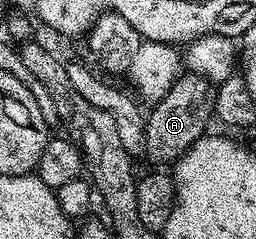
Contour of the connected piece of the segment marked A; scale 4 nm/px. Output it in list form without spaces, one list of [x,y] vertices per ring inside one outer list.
[[[185,73],[181,78],[173,81],[171,89],[163,99],[157,101],[152,112],[149,111],[145,121],[145,157],[164,166],[164,163],[175,163],[196,140],[207,133],[208,122],[214,114],[214,92],[209,83],[196,76],[195,73]]]

